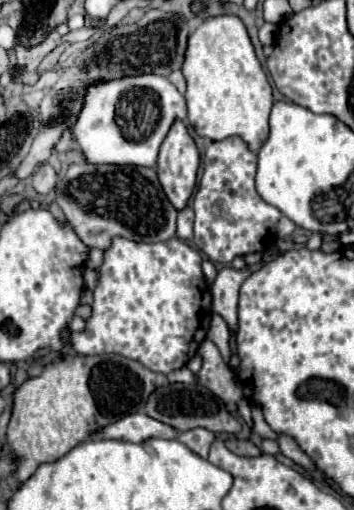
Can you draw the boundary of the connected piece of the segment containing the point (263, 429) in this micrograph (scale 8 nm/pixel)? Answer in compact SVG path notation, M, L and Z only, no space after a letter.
M251 405L251 413L253 413L253 421L255 421L255 433L259 433L263 439L271 439L275 441L277 439L277 433L263 421L261 417L261 409L257 405Z

